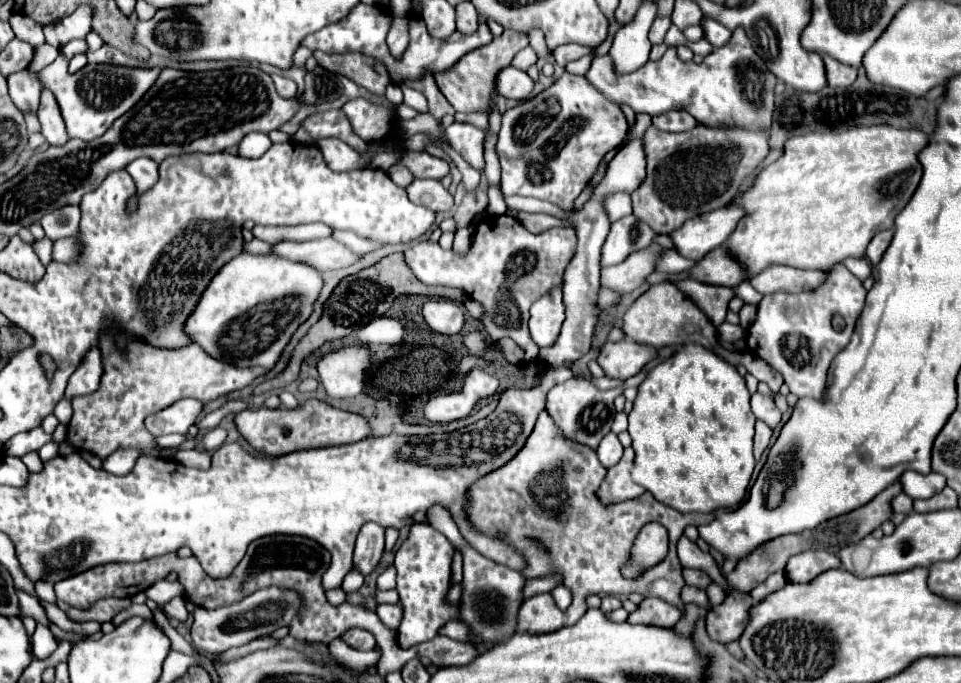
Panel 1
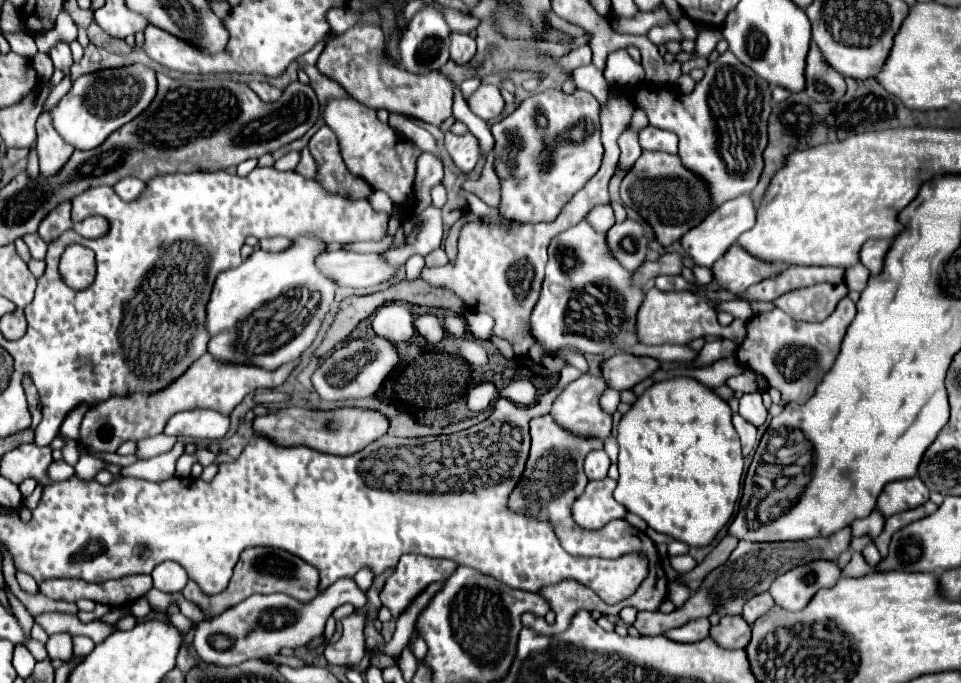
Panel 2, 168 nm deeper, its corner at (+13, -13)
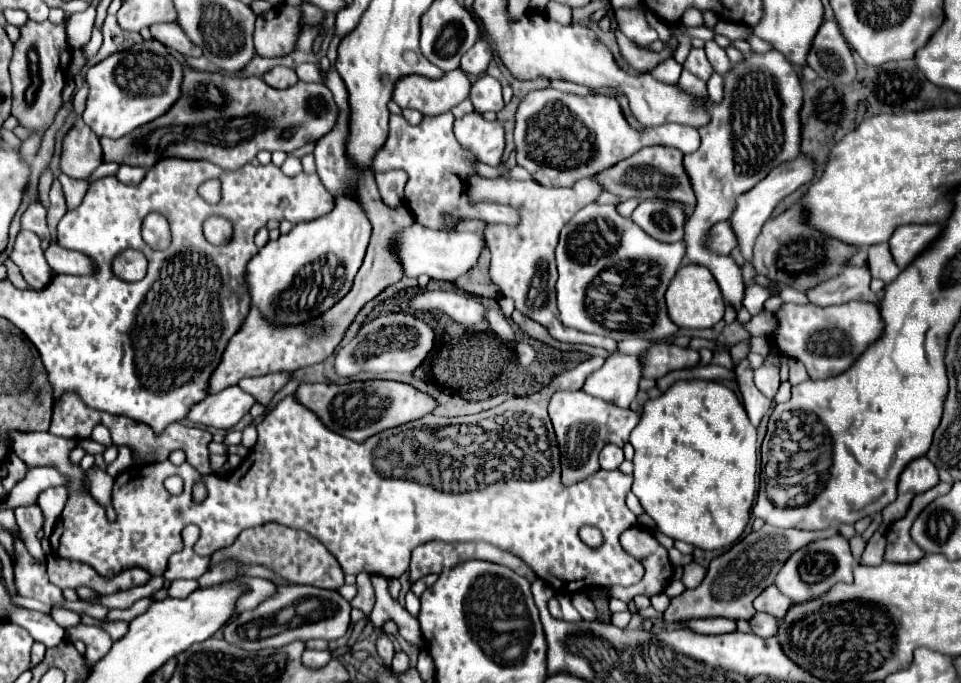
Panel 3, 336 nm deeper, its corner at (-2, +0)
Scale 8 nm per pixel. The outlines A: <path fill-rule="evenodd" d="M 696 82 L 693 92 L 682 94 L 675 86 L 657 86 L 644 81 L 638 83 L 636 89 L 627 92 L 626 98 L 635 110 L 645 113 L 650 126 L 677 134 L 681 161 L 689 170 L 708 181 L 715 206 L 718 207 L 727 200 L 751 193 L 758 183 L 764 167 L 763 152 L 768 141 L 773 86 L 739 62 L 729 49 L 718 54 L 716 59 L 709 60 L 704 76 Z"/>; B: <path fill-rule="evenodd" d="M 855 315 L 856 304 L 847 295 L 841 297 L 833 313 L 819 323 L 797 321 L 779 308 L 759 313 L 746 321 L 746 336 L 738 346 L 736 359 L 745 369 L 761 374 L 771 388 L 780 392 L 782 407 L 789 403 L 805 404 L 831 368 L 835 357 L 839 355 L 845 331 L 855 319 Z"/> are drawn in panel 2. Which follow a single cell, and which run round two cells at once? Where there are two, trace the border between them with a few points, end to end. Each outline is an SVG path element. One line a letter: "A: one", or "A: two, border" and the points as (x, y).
A: one
B: one

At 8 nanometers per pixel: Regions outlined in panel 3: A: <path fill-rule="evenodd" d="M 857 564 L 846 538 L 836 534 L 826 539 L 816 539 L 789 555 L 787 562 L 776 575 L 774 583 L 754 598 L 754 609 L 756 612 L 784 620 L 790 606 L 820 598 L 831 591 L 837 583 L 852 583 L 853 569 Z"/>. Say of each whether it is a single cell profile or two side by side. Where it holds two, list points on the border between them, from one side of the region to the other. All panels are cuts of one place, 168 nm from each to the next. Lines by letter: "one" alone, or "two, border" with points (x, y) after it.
A: two, border (772, 584), (783, 594), (794, 604)

